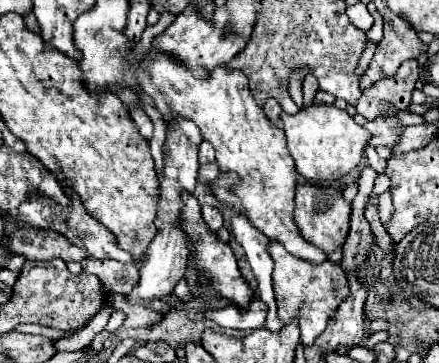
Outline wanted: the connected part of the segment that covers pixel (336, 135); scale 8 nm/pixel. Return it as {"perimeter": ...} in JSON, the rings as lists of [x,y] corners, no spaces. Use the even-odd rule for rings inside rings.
{"perimeter":[[[310,105],[296,115],[282,113],[288,151],[296,163],[296,171],[310,181],[336,181],[356,169],[370,143],[370,133],[360,127],[346,111],[336,105]]]}

